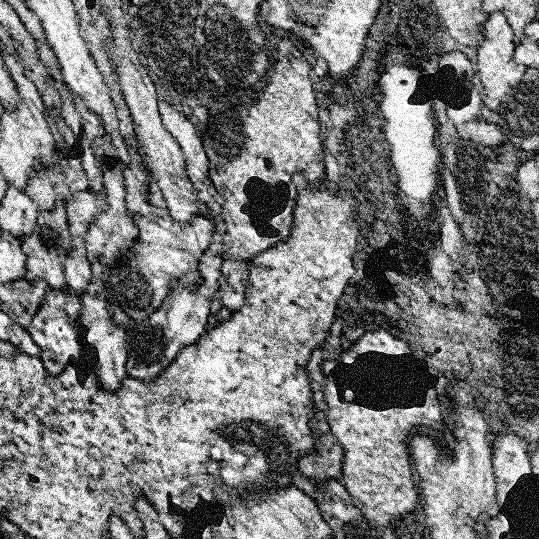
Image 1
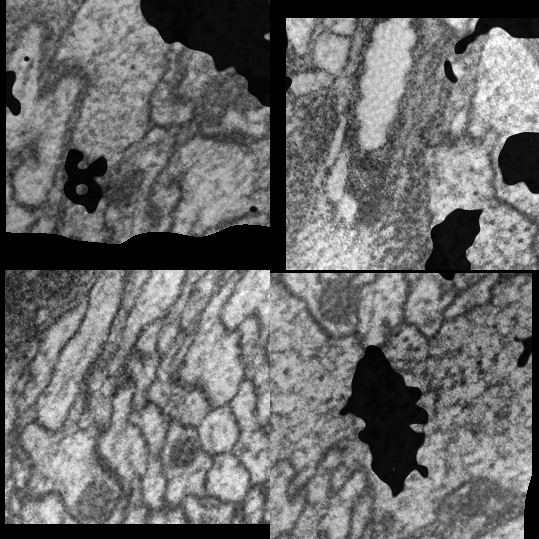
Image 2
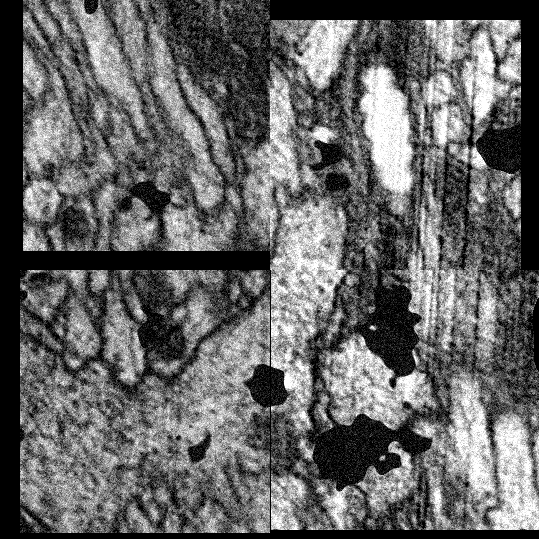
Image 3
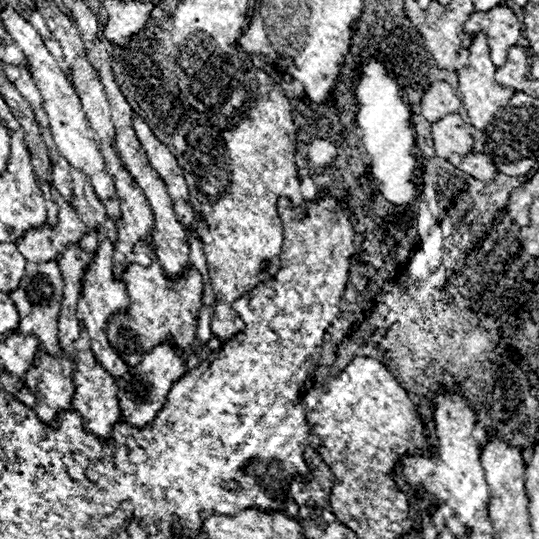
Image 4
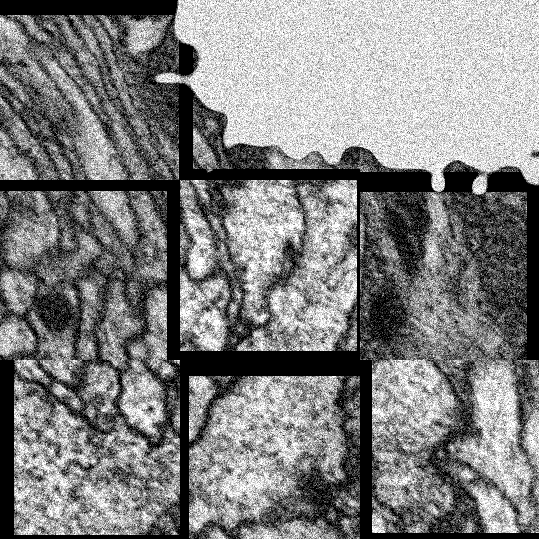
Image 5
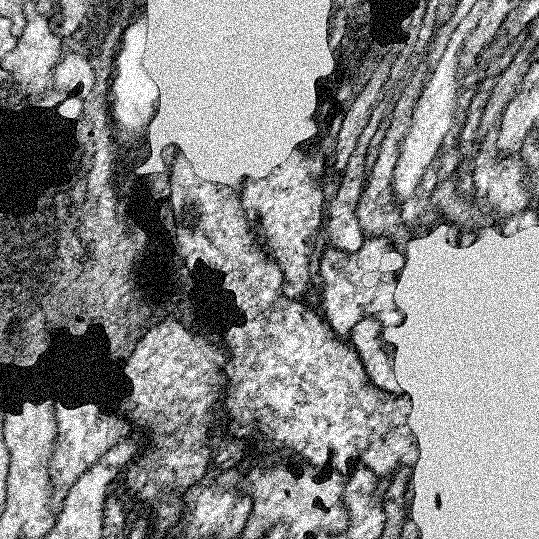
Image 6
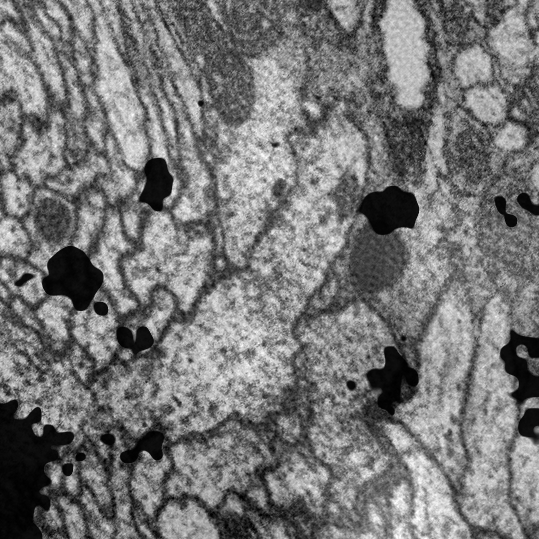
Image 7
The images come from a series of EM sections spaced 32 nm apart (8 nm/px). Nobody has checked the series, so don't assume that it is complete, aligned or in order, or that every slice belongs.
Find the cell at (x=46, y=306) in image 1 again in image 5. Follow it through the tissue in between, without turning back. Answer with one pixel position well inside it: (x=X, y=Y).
(x=100, y=386)

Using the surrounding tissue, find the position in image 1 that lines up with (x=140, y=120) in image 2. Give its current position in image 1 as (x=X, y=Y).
(x=350, y=473)

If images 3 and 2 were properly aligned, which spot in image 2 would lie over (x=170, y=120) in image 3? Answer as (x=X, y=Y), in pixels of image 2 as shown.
(x=93, y=346)

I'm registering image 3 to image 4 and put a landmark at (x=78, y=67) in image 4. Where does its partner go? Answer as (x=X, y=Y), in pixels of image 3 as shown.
(x=121, y=6)

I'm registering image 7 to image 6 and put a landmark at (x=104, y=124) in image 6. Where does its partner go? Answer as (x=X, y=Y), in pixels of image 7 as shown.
(x=438, y=111)

